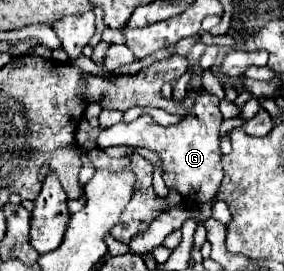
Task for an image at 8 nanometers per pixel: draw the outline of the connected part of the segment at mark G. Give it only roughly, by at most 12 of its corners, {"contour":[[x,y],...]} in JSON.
{"contour":[[203,90],[179,124],[151,116],[103,130],[97,146],[159,152],[165,184],[207,202],[223,180],[219,98]]}

